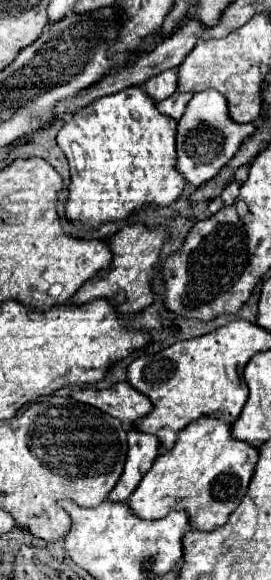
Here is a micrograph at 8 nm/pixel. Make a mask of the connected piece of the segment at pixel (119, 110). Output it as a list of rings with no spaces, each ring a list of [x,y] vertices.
[[[130,87],[110,97],[100,97],[66,119],[58,131],[58,145],[70,161],[70,185],[66,217],[82,231],[98,229],[102,223],[128,219],[142,207],[166,207],[174,203],[186,185],[176,171],[176,121],[160,115],[156,103],[142,87]]]

